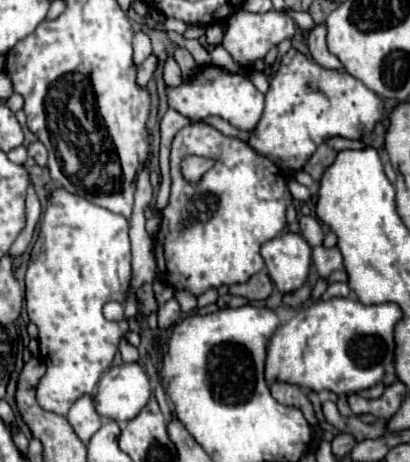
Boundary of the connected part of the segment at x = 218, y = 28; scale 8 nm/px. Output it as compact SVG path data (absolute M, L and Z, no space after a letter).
M227 22L209 24L209 26L207 26L207 44L209 44L209 46L217 46L217 44L221 44L223 34L225 34L225 28L227 28Z

